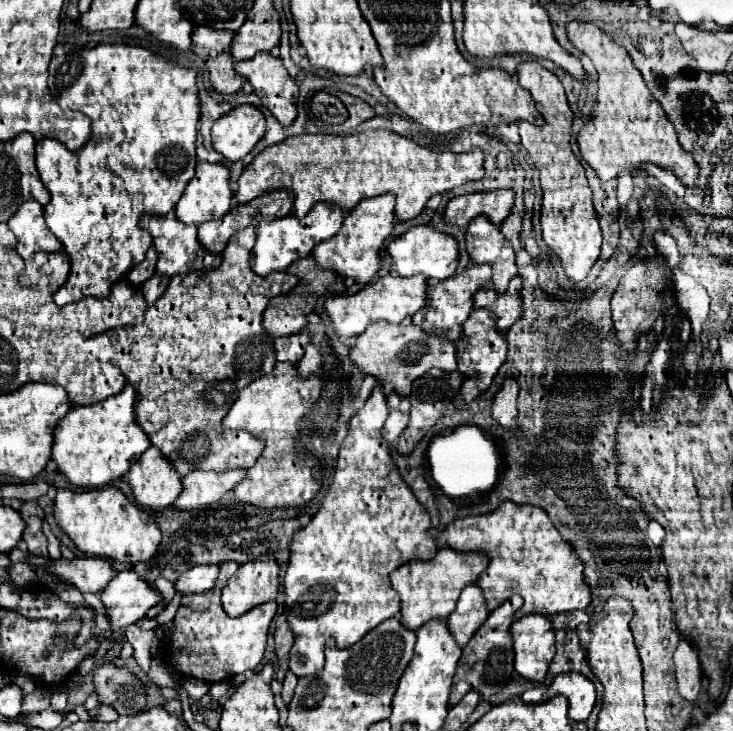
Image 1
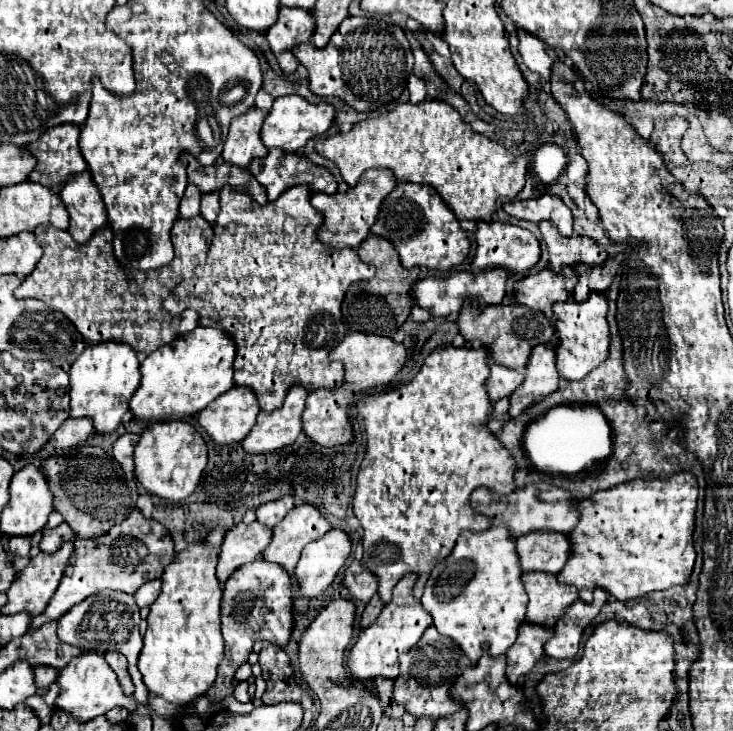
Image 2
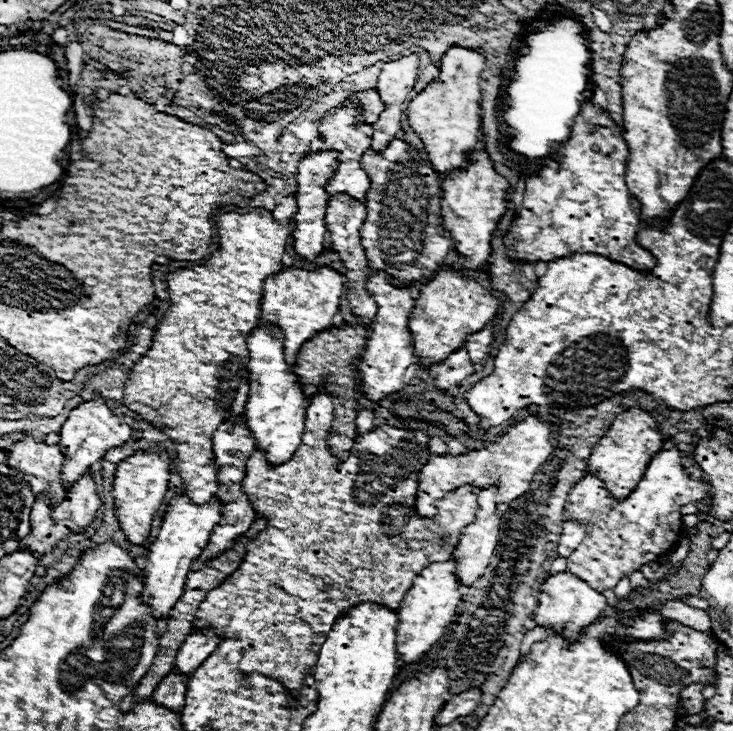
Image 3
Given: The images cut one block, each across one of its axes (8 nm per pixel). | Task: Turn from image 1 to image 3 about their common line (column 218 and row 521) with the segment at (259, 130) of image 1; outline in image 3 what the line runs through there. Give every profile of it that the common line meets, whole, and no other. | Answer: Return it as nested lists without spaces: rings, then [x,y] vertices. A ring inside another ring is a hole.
[[[142,452],[122,460],[116,468],[114,484],[112,484],[116,518],[122,532],[126,534],[126,540],[134,546],[142,546],[150,540],[152,520],[158,514],[164,502],[164,494],[168,490],[168,478],[170,478],[168,460],[170,456],[166,452]]]

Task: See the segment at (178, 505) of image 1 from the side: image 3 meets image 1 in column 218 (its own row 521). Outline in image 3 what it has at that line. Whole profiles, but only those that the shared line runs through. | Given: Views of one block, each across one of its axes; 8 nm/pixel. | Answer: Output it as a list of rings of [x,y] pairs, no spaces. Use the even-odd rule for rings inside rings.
[[[494,488],[478,494],[478,514],[474,522],[462,530],[460,542],[454,548],[452,556],[458,560],[458,580],[462,580],[462,586],[472,586],[484,574],[494,554],[500,530],[494,496]]]

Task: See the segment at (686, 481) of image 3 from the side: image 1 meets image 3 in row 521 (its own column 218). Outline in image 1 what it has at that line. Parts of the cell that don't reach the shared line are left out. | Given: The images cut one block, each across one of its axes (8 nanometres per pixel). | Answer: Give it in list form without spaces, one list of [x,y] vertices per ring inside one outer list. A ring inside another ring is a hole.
[[[232,560],[222,562],[216,586],[212,590],[202,592],[200,596],[184,598],[184,604],[178,608],[174,618],[174,634],[170,638],[174,652],[166,652],[168,664],[202,664],[202,680],[208,684],[244,674],[246,670],[254,670],[260,664],[266,648],[268,628],[276,614],[276,602],[264,602],[256,610],[250,610],[240,618],[230,618],[222,610],[222,586],[236,572],[236,568],[239,568],[239,565]],[[202,656],[206,656],[206,660],[202,660]]]

